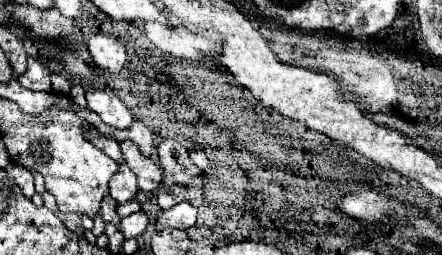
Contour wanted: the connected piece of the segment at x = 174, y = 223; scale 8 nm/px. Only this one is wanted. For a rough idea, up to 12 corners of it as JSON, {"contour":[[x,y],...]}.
{"contour":[[188,202],[162,210],[156,230],[188,230],[196,224],[196,208]]}

